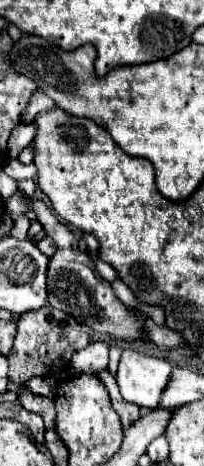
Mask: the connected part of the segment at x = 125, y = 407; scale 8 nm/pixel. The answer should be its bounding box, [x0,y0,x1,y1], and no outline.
[97,371,139,429]

